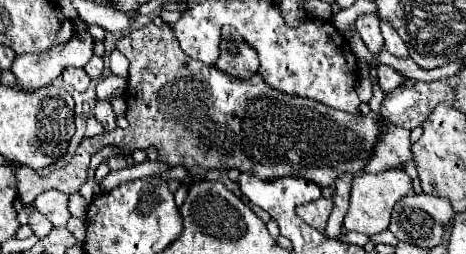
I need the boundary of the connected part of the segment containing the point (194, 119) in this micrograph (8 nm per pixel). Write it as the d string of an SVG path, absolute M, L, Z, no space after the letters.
M151 22L151 24L143 26L141 30L133 30L129 36L119 38L117 50L129 60L129 84L127 84L127 90L125 90L129 126L127 126L125 130L123 130L123 128L115 128L113 132L103 132L103 134L99 134L99 136L85 138L85 140L79 144L75 156L71 158L71 162L69 162L67 166L63 166L63 168L59 168L59 170L47 174L47 176L39 176L35 170L31 170L31 168L27 168L27 166L21 166L21 168L17 170L17 178L19 178L19 200L21 200L23 204L33 202L41 192L51 190L51 188L61 190L61 192L65 192L65 194L77 192L77 190L83 186L85 178L87 178L89 158L91 158L97 150L101 150L103 146L113 146L113 144L115 144L115 146L121 146L121 148L125 150L125 156L129 156L131 150L135 150L135 148L147 150L149 146L155 146L155 148L159 150L159 160L161 160L161 162L165 162L165 164L169 164L169 166L183 164L183 166L191 172L191 176L193 176L195 180L201 180L201 178L203 178L201 174L203 174L207 168L225 168L225 170L227 170L227 168L237 168L239 172L249 172L251 176L257 176L257 178L261 178L261 180L277 180L277 178L285 178L285 176L297 176L297 178L305 178L305 180L309 180L309 182L313 182L313 184L319 184L319 186L333 186L333 182L335 182L341 174L345 174L345 172L353 172L353 174L361 172L363 166L367 164L369 156L373 154L373 144L377 142L377 136L379 136L379 130L381 130L381 126L379 126L379 122L377 122L377 120L381 120L379 114L375 114L375 112L369 112L367 116L347 114L347 112L333 110L333 108L329 108L329 106L325 106L325 104L321 104L321 102L309 100L309 98L301 98L301 96L293 96L293 94L285 94L285 92L275 92L275 88L269 88L269 86L261 80L261 74L253 74L249 80L233 78L233 76L221 72L221 70L215 68L215 66L207 66L207 64L201 64L199 60L193 60L193 58L185 56L185 52L181 52L181 46L177 44L177 38L173 36L173 28L171 28L169 24L165 24L165 22L163 22L161 26L155 26L155 24Z

